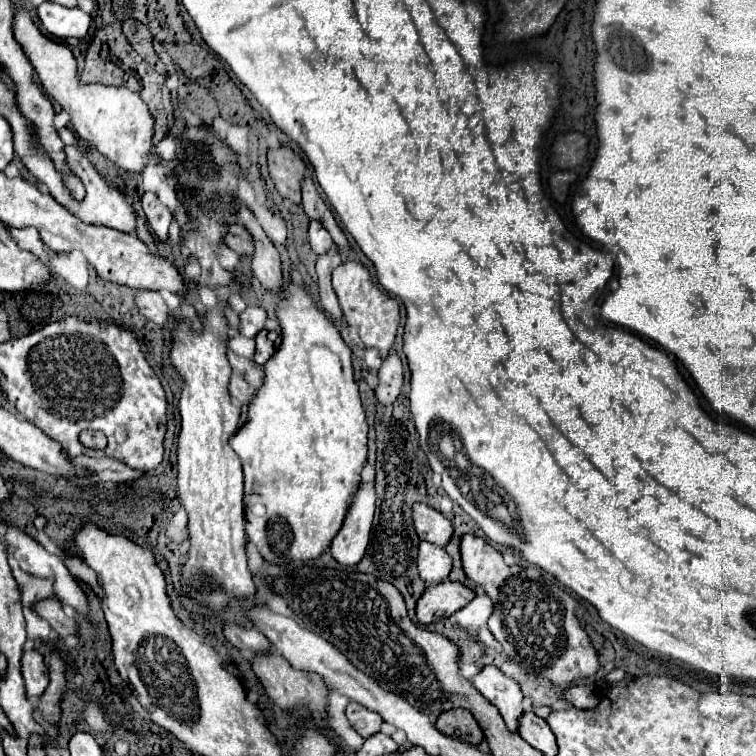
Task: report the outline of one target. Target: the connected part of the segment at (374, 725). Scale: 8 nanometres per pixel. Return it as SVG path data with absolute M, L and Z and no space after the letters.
M351 703L351 705L347 707L347 719L349 719L351 727L353 727L363 739L379 733L379 731L381 731L381 725L383 725L383 717L379 717L379 713L369 711L369 709L365 709L363 705L359 705L359 703Z

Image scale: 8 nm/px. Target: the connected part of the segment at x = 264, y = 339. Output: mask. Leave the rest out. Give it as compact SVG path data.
M263 329L257 335L257 353L255 353L255 361L257 365L263 365L273 353L275 353L275 335L269 335L267 329Z

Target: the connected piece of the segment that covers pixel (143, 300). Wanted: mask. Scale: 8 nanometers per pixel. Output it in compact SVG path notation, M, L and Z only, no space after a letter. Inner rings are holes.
M137 291L135 303L139 307L139 311L153 323L157 323L159 327L165 327L165 323L171 323L173 319L169 317L169 307L163 301L163 297L155 291Z

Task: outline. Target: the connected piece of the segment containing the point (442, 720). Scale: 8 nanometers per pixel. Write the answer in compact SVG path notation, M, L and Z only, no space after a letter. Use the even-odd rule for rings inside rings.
M451 709L447 713L441 713L437 719L437 729L453 739L477 745L483 741L483 731L479 729L479 723L473 719L469 711L463 709Z

